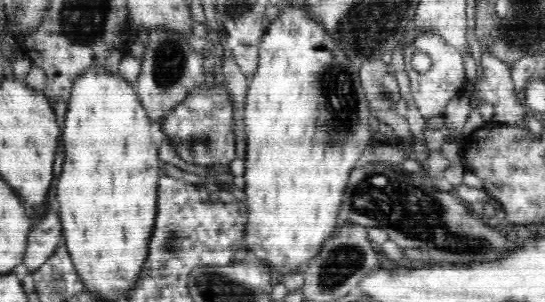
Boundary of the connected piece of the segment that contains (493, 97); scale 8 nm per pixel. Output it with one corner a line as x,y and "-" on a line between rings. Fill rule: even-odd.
481,52
481,64
483,75
478,80
476,98
478,102
484,100
494,106
493,123
505,124
511,127
519,127
527,130
525,114
528,108
522,99
515,95
515,81
513,73
498,56
490,52

